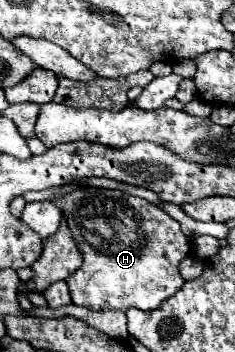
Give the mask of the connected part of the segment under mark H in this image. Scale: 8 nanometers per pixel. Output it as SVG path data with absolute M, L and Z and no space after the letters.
M75 188L71 192L53 196L51 202L61 208L73 240L83 254L81 268L65 280L71 290L73 304L95 312L125 312L133 306L139 310L155 310L165 298L173 296L185 284L185 278L179 274L179 264L191 254L191 240L183 234L179 222L163 212L157 204L151 204L139 196L125 194L121 190L103 188Z

